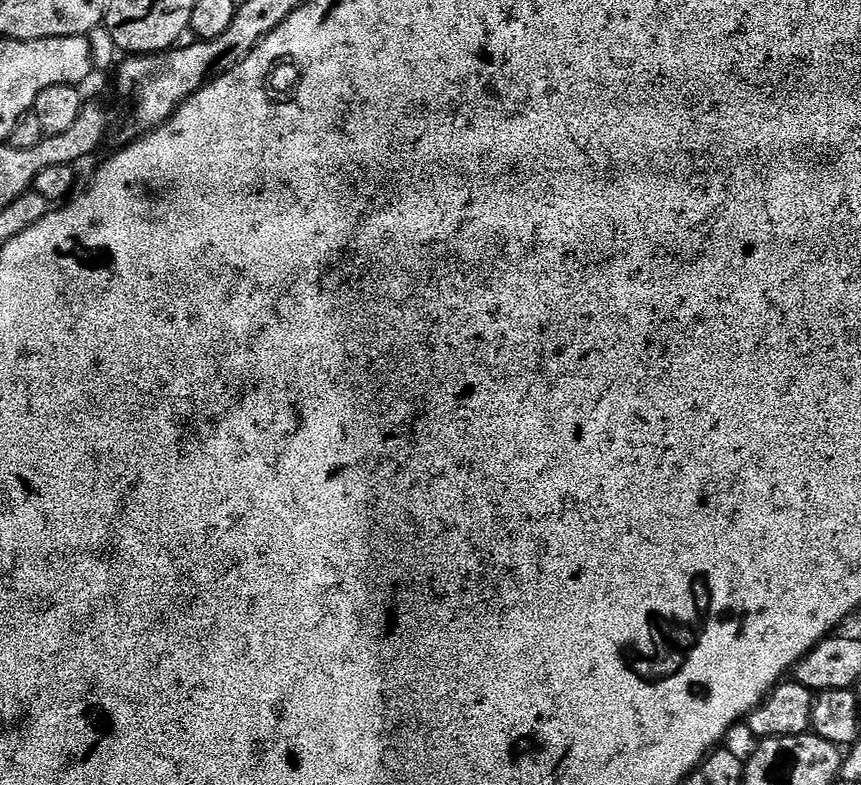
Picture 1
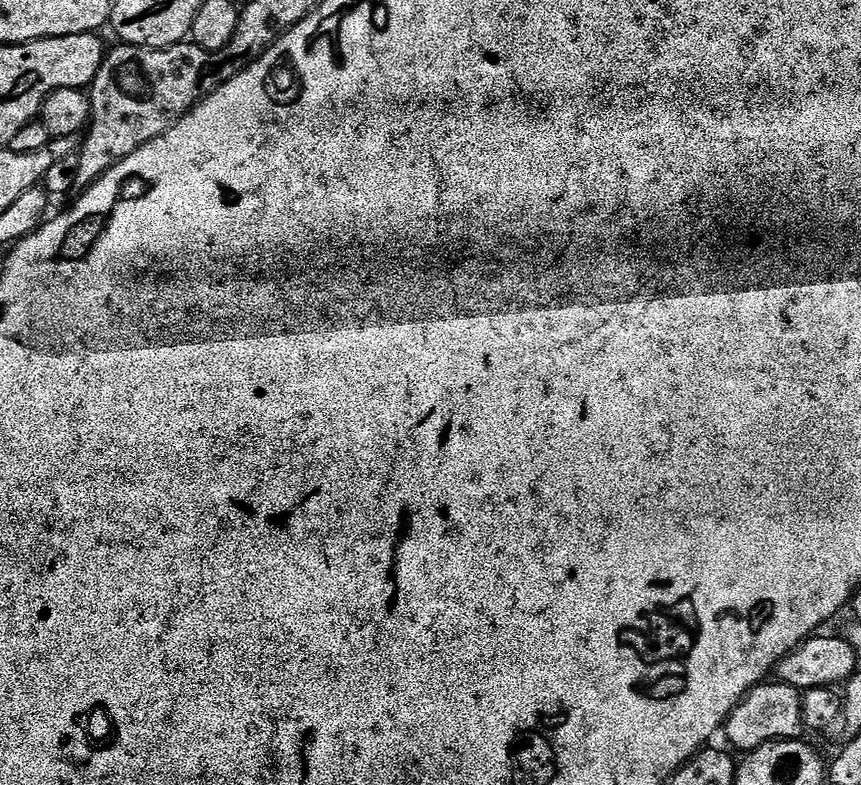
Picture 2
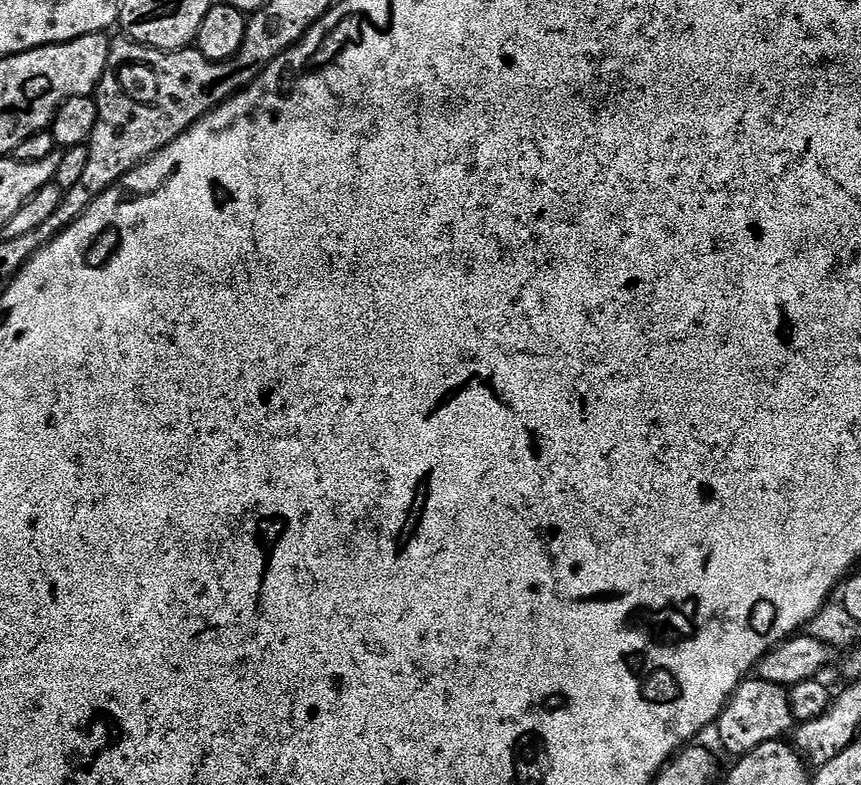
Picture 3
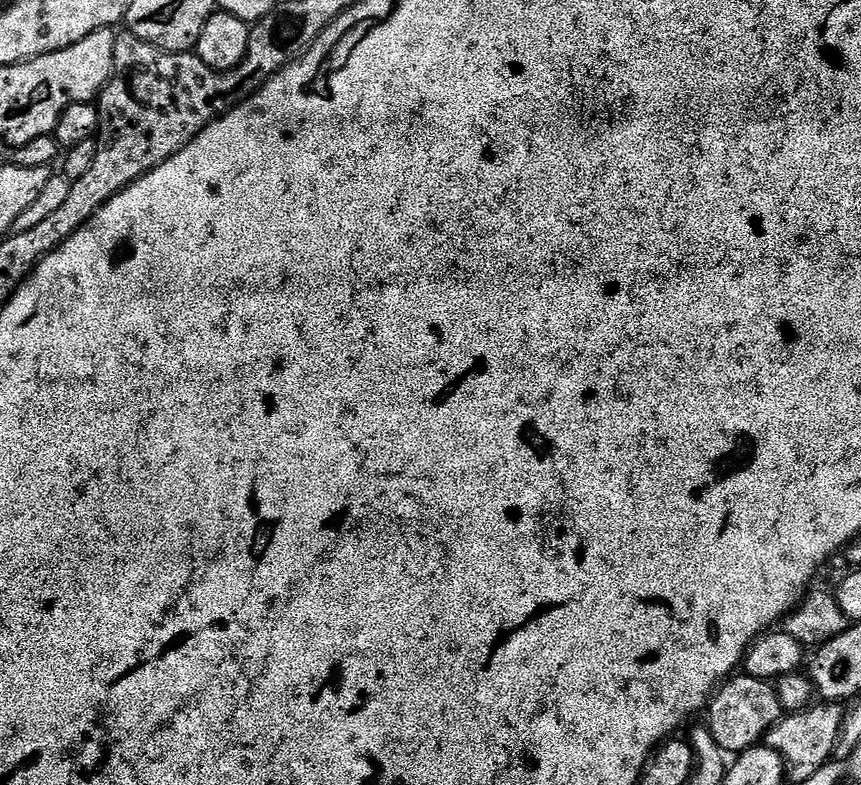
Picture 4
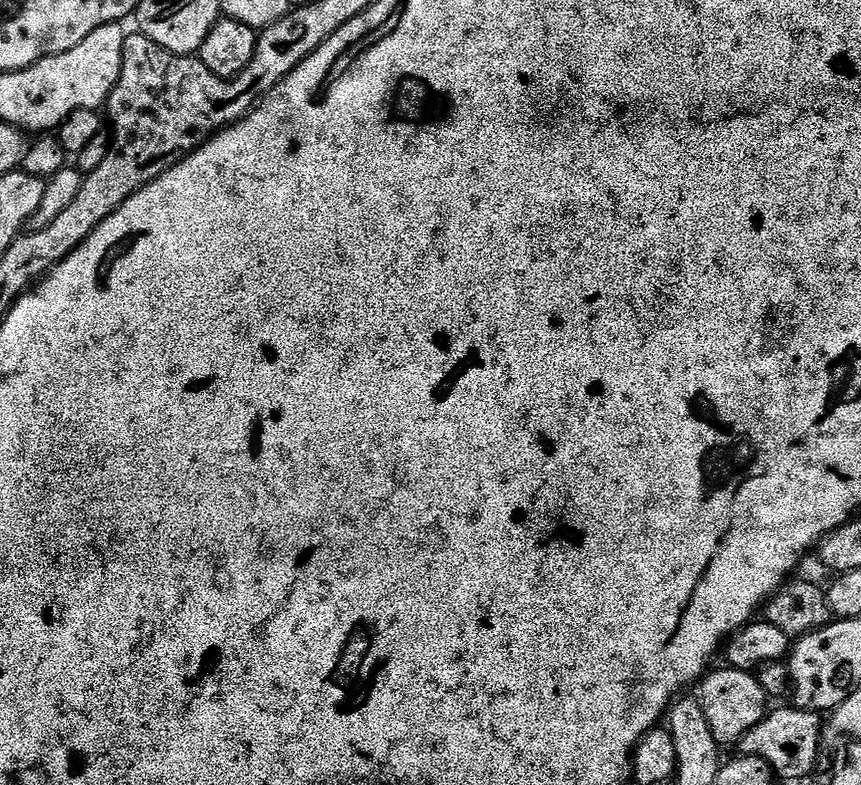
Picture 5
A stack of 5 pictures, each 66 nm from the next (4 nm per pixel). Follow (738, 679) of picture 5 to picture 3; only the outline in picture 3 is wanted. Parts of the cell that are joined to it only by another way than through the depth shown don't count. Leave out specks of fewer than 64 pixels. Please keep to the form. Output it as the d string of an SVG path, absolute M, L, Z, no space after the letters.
M745 678L728 699L720 719L714 725L714 732L720 735L720 744L732 755L739 758L750 754L766 742L784 740L797 727L794 710L790 710L788 688L782 684L766 682L759 678Z

